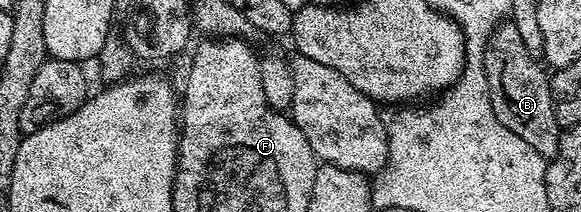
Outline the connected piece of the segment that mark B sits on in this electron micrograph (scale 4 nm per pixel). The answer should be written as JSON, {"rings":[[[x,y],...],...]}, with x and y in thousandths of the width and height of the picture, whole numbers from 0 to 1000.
{"rings":[[[881,99],[855,113],[835,236],[835,340],[852,552],[859,552],[859,571],[866,571],[886,646],[900,646],[900,665],[907,665],[907,684],[926,722],[950,741],[966,679],[969,604],[959,571],[945,415],[947,358],[941,335],[938,354],[936,330],[940,321],[928,292],[926,264],[916,259],[907,212],[900,212],[900,175]]]}

